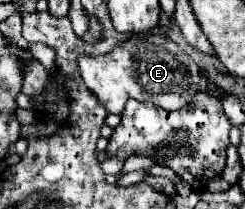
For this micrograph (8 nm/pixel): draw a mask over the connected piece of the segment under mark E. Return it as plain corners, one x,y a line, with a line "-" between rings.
153,34
129,40
125,46
105,56
81,56
79,68
87,88
101,100
101,104
111,114
123,114
125,102
129,98
135,98
139,102
153,102
163,110
191,108
193,96
201,92
203,80
199,64
187,52
183,52
181,46
171,42
169,50
169,38

